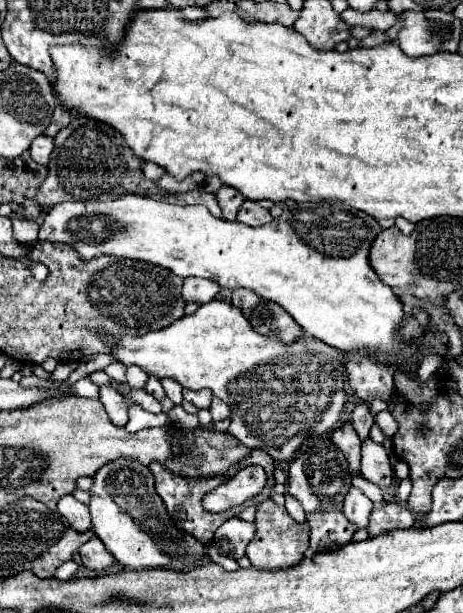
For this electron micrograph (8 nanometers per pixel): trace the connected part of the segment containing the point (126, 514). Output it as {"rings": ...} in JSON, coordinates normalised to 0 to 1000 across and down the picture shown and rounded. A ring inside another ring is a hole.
{"rings":[[[257,747],[253,754],[235,754],[235,760],[210,767],[201,783],[205,783],[197,796],[201,812],[192,819],[201,865],[261,923],[279,930],[361,927],[404,933],[421,927],[430,914],[443,910],[438,897],[443,887],[404,868],[391,868],[387,874],[326,868],[322,855],[378,855],[378,852],[361,838],[348,809],[335,803],[330,773],[317,760],[292,750]]]}

